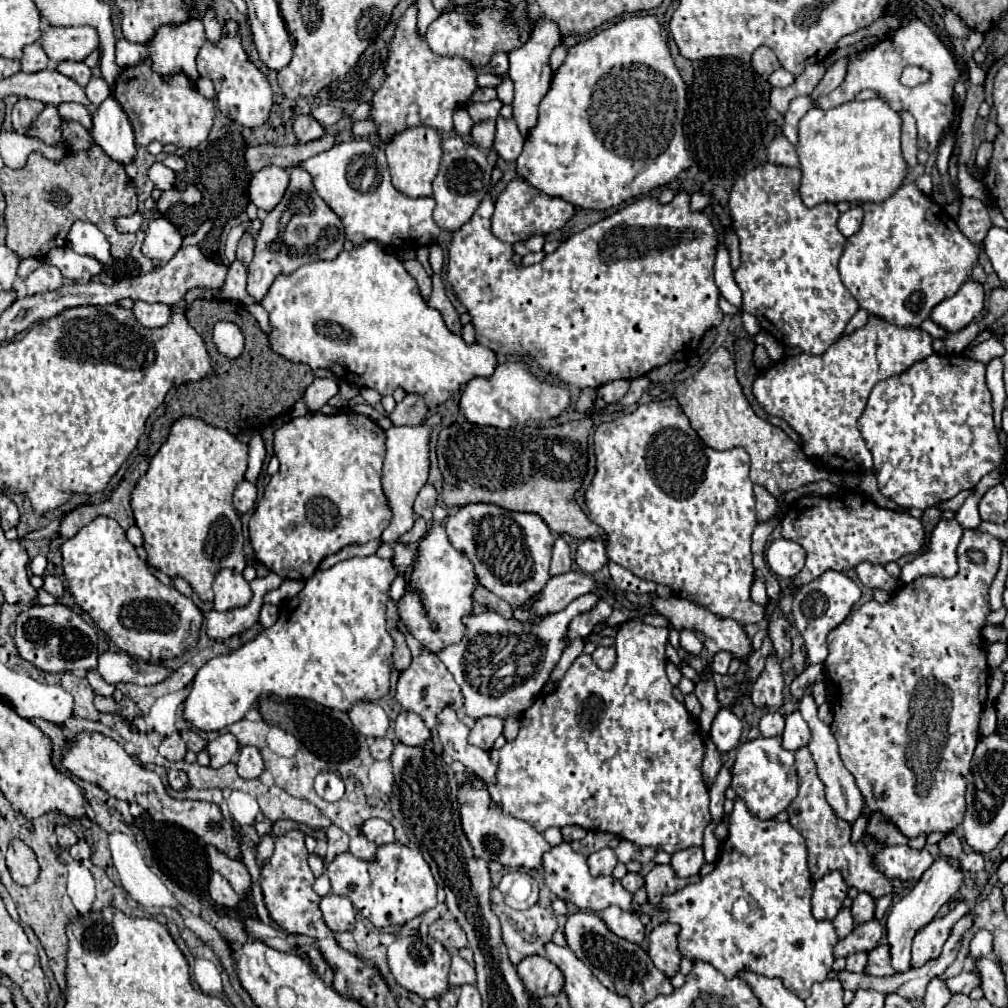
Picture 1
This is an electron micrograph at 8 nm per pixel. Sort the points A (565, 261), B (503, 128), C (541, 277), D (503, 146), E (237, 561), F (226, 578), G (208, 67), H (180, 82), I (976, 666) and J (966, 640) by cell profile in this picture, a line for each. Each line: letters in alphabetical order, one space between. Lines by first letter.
A C
B D
E
F
G
H
I J

